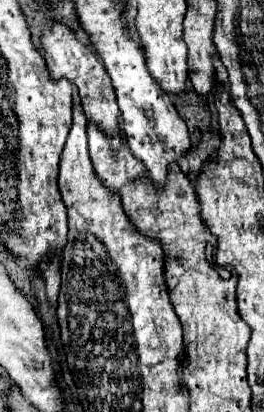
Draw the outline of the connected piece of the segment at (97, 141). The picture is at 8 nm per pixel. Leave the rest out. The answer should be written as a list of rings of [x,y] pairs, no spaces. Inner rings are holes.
[[[87,127],[89,135],[89,155],[95,169],[97,179],[111,191],[119,193],[127,183],[135,179],[143,179],[147,171],[143,169],[143,163],[139,163],[133,153],[125,145],[125,137],[121,137],[121,145],[117,149],[117,155],[111,153],[111,141],[95,127]]]

